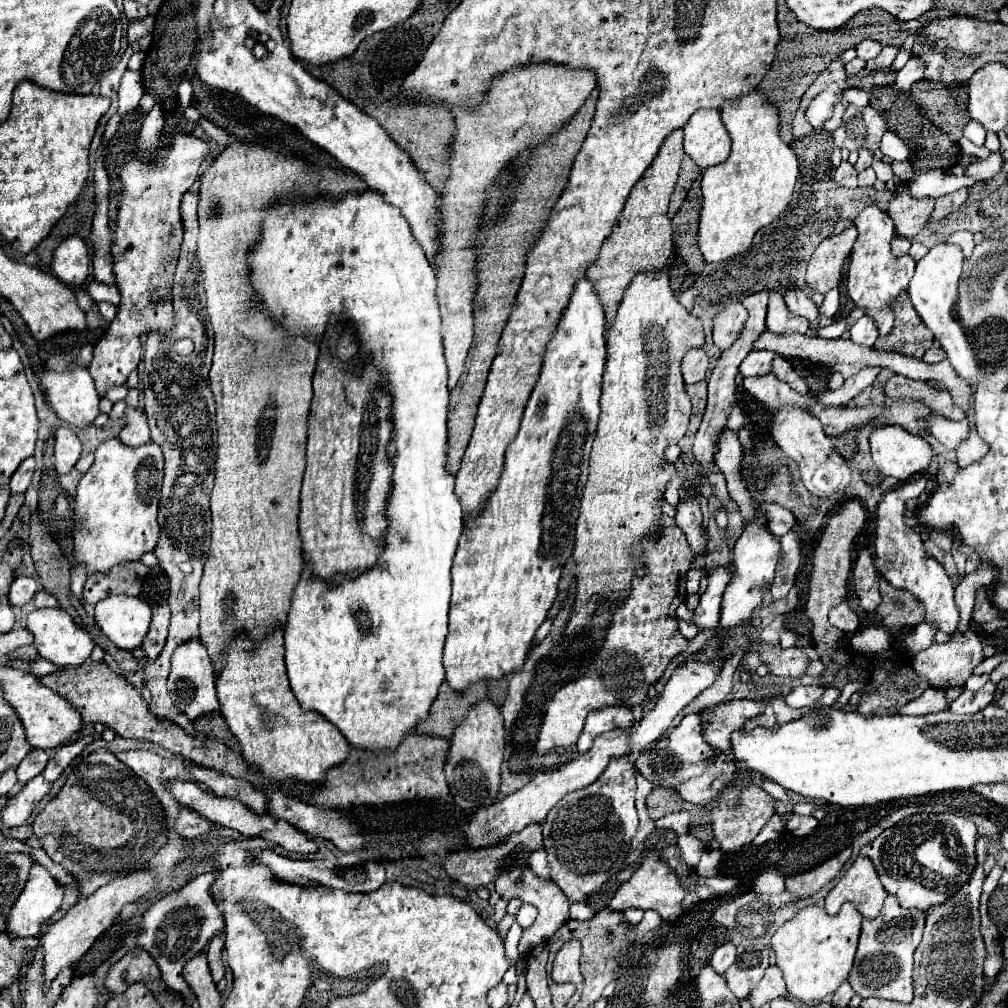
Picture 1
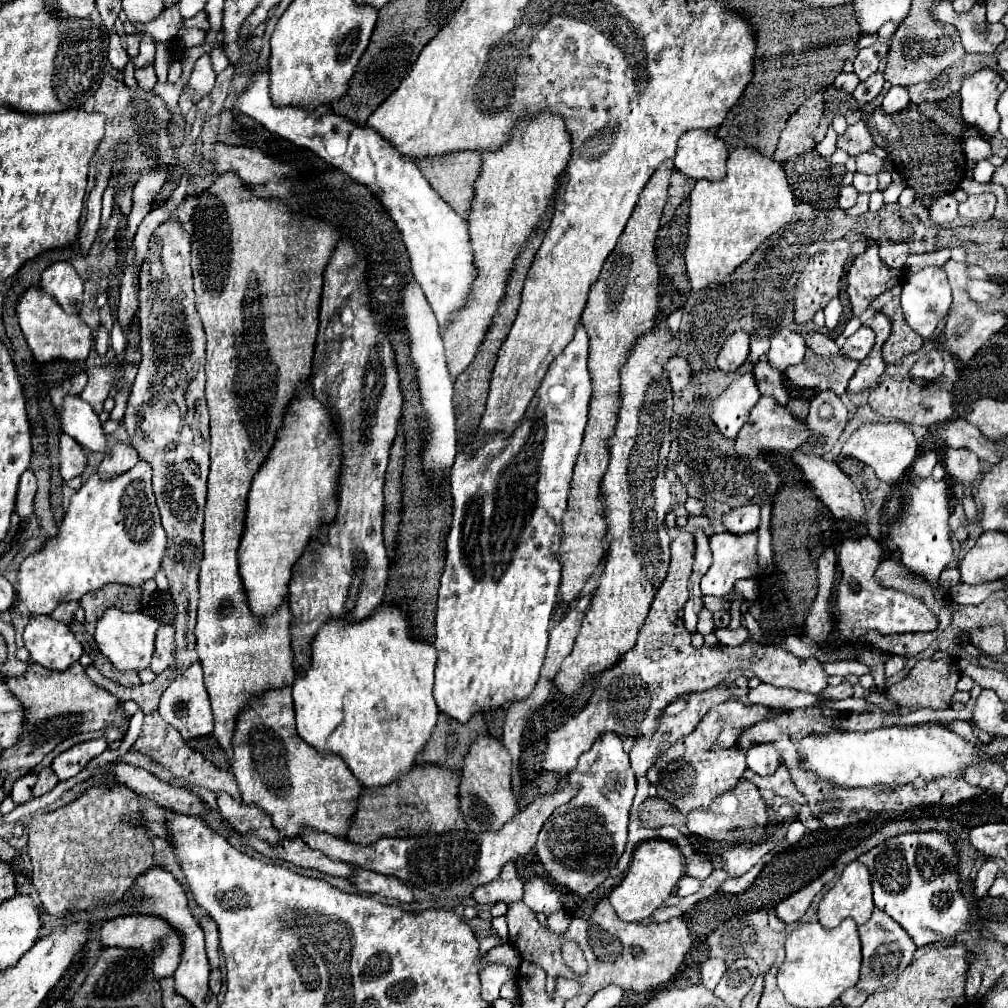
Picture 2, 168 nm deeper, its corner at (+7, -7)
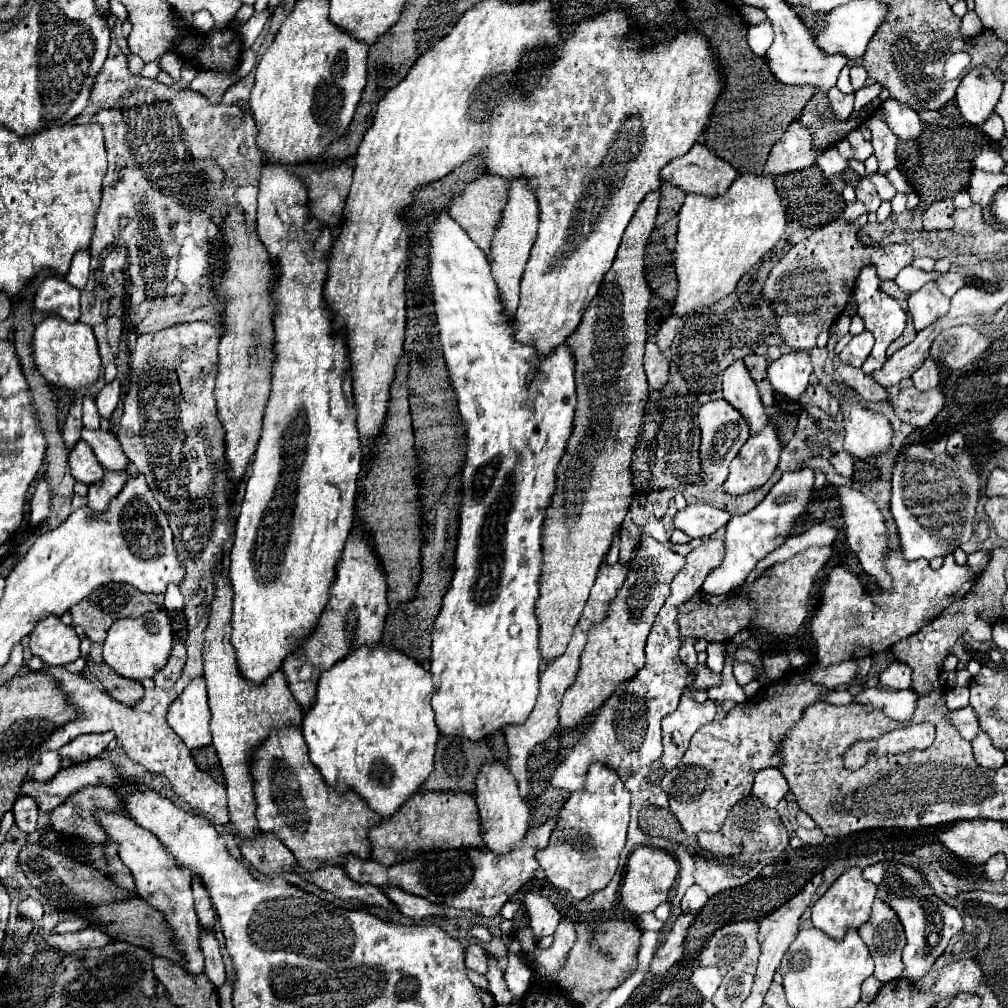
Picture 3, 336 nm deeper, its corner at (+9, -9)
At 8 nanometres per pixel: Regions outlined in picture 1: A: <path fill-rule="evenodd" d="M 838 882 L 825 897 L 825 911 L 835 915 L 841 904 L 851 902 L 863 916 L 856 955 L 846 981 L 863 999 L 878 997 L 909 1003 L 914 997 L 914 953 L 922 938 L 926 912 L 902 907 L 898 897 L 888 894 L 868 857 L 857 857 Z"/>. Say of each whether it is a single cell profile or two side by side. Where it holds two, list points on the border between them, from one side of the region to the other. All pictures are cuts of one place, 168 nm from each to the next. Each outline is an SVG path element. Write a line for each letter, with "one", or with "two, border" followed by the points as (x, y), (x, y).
A: two, border (888, 894), (877, 916), (863, 918)

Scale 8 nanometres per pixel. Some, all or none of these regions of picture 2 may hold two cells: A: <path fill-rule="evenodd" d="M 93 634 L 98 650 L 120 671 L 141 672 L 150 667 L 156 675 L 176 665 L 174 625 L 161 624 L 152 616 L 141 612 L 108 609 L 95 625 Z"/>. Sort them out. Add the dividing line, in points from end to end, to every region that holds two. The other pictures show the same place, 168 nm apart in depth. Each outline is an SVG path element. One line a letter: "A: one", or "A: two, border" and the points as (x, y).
A: two, border (162, 624), (156, 632), (154, 651), (149, 663), (150, 666)

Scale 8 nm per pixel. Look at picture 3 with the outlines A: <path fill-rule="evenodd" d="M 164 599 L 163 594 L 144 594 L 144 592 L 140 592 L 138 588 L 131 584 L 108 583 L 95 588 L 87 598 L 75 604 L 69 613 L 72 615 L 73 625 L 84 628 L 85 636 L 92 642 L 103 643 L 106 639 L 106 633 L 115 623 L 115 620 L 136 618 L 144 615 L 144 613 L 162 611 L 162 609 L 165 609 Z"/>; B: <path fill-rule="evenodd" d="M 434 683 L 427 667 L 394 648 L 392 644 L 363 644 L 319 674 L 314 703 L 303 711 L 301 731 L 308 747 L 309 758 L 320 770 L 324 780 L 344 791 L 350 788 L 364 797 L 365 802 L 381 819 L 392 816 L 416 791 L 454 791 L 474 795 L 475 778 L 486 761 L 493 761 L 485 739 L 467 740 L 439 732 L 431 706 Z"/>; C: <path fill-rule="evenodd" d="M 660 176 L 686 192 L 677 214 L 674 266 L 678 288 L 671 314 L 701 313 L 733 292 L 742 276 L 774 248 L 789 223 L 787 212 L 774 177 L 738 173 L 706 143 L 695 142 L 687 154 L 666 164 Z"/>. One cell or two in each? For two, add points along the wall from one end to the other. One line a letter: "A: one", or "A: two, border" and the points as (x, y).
A: one
B: two, border (440, 732), (434, 746), (433, 768), (421, 783), (420, 789)
C: two, border (739, 173), (722, 194), (708, 196), (693, 192), (686, 193)

